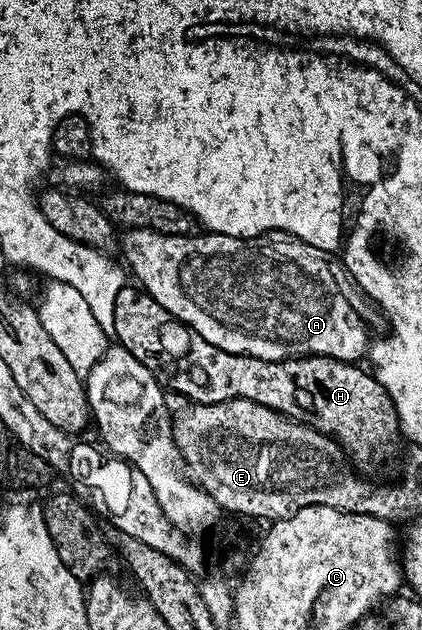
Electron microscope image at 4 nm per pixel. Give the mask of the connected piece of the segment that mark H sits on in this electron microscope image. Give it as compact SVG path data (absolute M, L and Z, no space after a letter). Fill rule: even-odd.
M127 285L119 289L119 297L115 297L115 329L112 334L116 342L131 353L138 361L151 361L151 351L165 347L169 351L169 377L157 377L157 382L170 392L178 391L186 395L193 403L222 403L228 399L246 399L259 405L267 405L281 415L287 415L298 421L311 421L311 426L322 435L332 437L339 444L340 450L347 456L354 468L369 467L373 463L373 471L377 475L385 475L389 471L388 463L398 462L402 454L403 435L401 422L397 420L397 410L383 385L379 385L377 376L365 371L361 365L344 363L322 355L302 355L296 359L280 359L279 361L263 361L250 355L232 355L207 341L195 338L185 324L180 323L159 301L151 298L145 290L137 285ZM169 319L169 341L161 341L163 325Z

